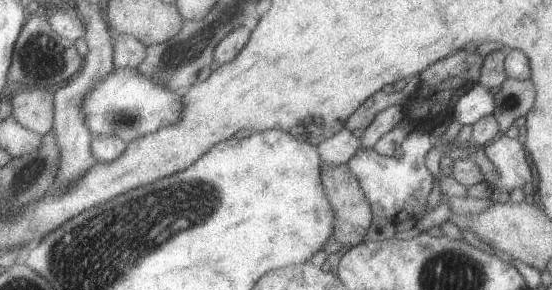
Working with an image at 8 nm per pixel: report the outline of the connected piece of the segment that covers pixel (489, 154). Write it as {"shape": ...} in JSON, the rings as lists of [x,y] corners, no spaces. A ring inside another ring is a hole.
{"shape":[[[502,134],[485,148],[486,157],[498,172],[498,179],[492,185],[494,190],[498,188],[511,192],[534,181],[534,173],[522,145],[518,138]]]}

